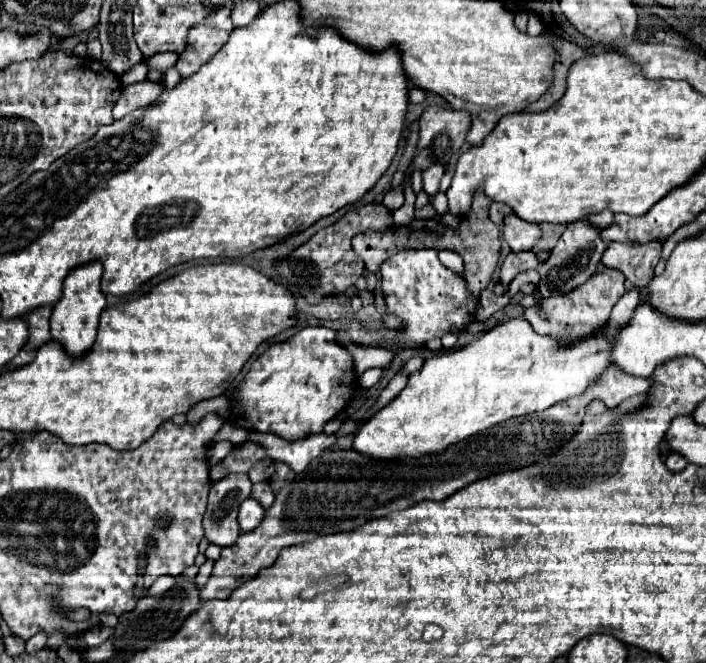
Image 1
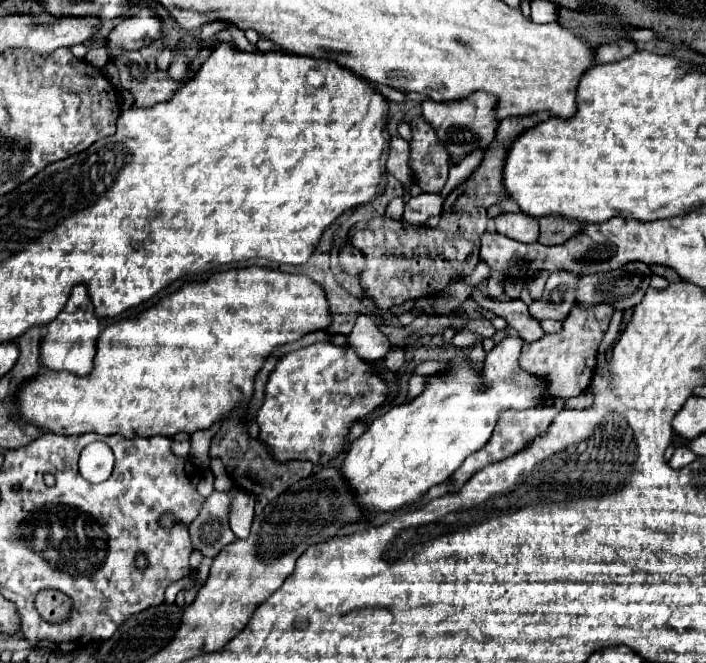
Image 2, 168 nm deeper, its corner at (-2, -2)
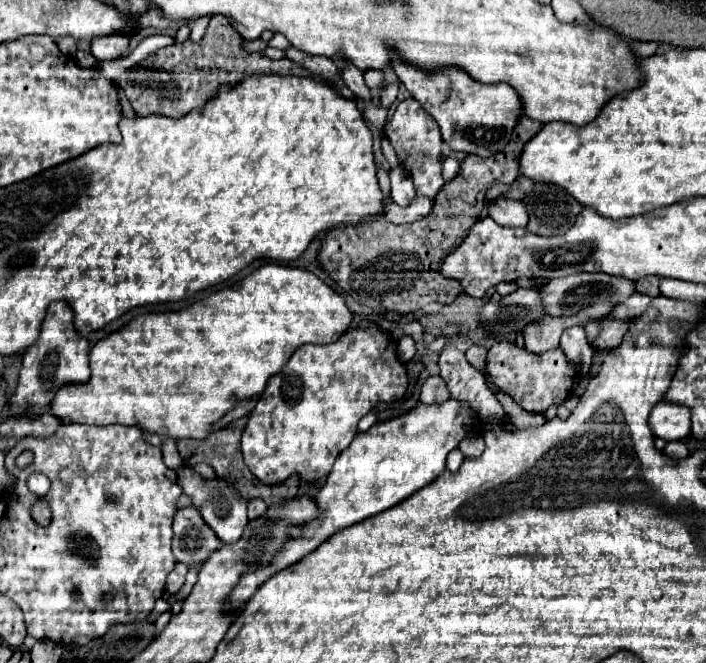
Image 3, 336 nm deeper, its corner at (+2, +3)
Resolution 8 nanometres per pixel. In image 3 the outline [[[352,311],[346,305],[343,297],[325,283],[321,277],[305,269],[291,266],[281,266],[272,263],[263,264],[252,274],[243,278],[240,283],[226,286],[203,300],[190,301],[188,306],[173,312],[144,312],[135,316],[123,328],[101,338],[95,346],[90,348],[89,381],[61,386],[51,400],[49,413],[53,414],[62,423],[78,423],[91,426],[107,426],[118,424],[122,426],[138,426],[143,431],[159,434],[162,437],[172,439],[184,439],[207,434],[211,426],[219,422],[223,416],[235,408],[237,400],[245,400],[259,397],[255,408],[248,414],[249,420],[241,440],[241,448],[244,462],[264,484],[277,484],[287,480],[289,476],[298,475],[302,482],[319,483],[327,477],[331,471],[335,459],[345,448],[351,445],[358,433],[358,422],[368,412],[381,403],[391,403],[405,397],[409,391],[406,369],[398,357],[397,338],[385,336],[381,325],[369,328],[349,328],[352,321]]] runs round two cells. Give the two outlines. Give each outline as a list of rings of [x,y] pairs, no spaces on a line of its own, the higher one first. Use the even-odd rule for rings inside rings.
[[[272,263],[263,264],[257,268],[252,274],[243,278],[240,283],[232,286],[226,286],[203,300],[190,301],[188,306],[183,306],[181,310],[173,310],[173,312],[144,312],[135,316],[123,328],[109,335],[101,338],[96,342],[95,346],[90,348],[90,369],[91,374],[89,381],[83,383],[75,383],[61,386],[55,393],[55,397],[51,400],[49,413],[53,414],[62,423],[78,423],[87,424],[91,426],[107,426],[111,424],[118,424],[122,426],[138,426],[143,431],[159,434],[162,437],[172,439],[184,439],[201,436],[207,434],[211,430],[211,426],[219,422],[223,416],[235,408],[237,400],[245,400],[250,398],[257,398],[263,394],[266,382],[274,374],[281,371],[281,367],[293,355],[293,351],[306,343],[323,344],[335,342],[342,334],[346,333],[349,328],[349,323],[352,321],[352,311],[346,305],[343,297],[338,294],[325,283],[321,277],[316,276],[313,272],[305,269],[291,266],[281,266]]]
[[[381,325],[369,328],[348,328],[335,342],[306,343],[293,351],[281,371],[266,382],[263,394],[249,420],[241,440],[244,462],[264,484],[277,484],[289,476],[298,475],[302,482],[319,483],[331,471],[335,459],[351,445],[358,433],[358,422],[381,403],[391,403],[405,397],[409,391],[406,369],[398,357],[397,338],[385,336]]]

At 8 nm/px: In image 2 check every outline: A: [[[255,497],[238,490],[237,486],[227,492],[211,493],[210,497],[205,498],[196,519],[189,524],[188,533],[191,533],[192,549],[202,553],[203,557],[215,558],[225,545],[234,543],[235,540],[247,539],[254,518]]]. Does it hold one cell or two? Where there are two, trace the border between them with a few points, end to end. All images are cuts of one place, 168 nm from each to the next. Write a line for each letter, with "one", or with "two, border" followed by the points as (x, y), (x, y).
A: two, border (238, 490), (231, 498), (227, 516), (229, 528), (237, 539)

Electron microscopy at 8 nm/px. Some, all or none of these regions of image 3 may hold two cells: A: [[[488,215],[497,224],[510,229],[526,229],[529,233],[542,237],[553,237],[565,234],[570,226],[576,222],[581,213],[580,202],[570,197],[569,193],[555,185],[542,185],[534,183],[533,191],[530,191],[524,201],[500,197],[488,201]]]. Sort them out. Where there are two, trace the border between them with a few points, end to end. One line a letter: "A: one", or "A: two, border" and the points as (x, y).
A: two, border (524, 201), (524, 206), (528, 213), (526, 229)

